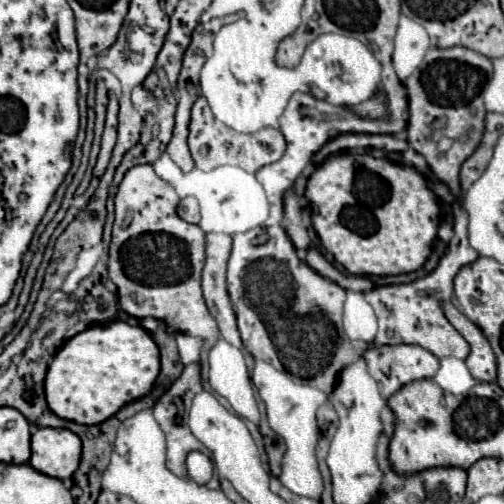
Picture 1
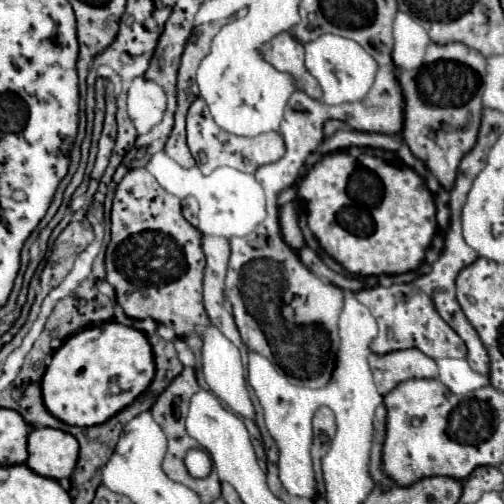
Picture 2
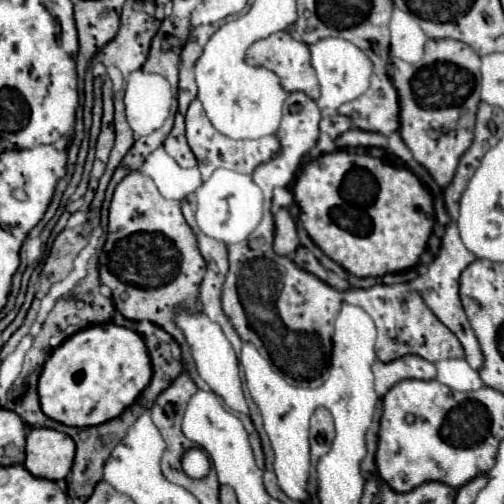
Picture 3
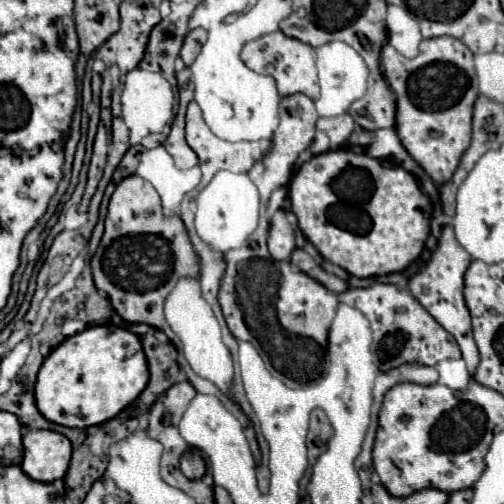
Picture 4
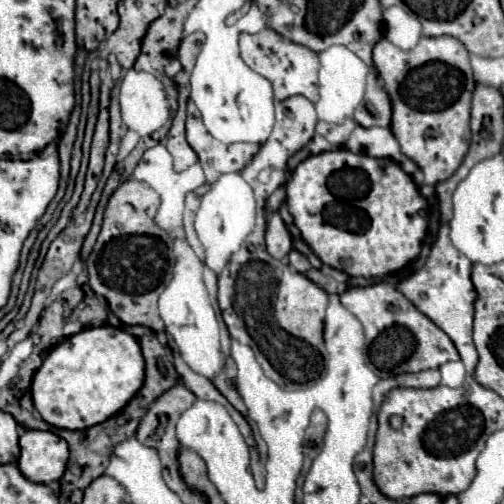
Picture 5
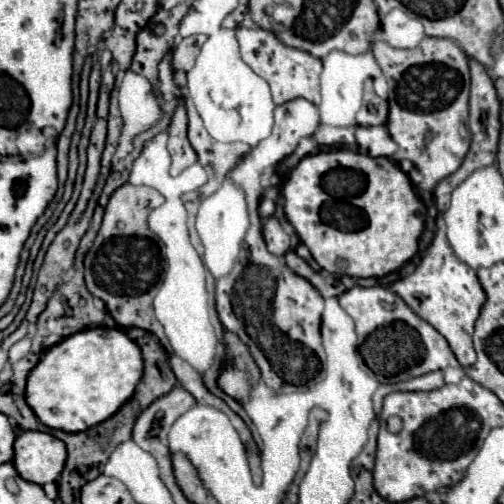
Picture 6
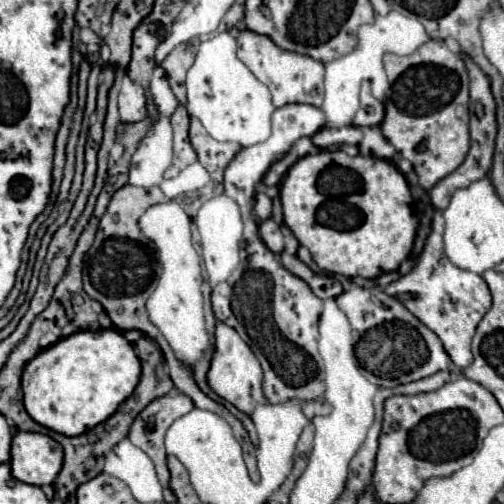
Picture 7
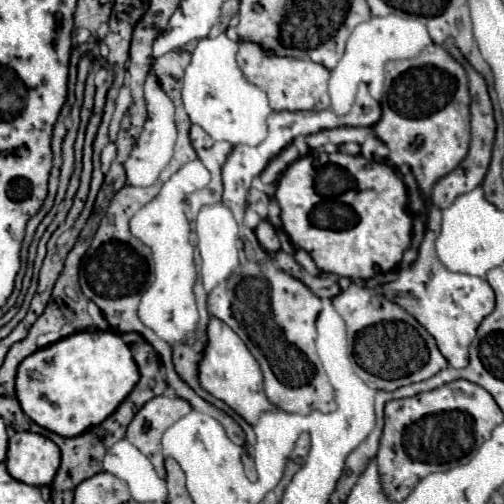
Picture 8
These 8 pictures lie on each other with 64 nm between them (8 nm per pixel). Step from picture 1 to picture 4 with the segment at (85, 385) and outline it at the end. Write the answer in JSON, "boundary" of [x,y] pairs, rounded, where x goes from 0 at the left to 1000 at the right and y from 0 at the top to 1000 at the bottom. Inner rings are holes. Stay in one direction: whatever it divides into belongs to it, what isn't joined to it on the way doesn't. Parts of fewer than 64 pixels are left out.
{"boundary":[[[175,647],[131,671],[87,714],[71,758],[71,802],[99,837],[175,849],[234,825],[294,762],[294,718],[270,663],[234,647]]]}

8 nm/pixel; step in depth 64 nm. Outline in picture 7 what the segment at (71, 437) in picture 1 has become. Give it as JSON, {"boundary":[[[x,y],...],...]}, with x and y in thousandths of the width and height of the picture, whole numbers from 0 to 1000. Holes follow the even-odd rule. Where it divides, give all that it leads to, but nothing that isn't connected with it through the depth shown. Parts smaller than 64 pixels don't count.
{"boundary":[[[36,857],[24,869],[24,944],[52,960],[103,960],[127,913],[123,885],[91,861]]]}

